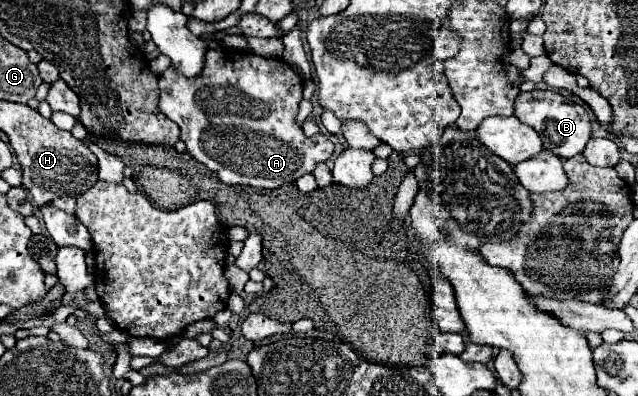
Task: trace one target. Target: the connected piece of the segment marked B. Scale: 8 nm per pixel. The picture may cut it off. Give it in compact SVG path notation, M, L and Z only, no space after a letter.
M533 89L529 93L519 93L515 101L515 117L521 123L533 127L539 133L545 149L561 159L583 153L587 141L591 139L591 123L587 111L579 103L573 103L571 99L551 89Z

